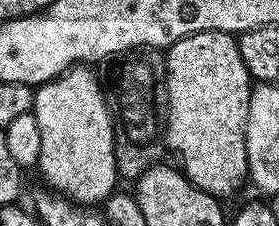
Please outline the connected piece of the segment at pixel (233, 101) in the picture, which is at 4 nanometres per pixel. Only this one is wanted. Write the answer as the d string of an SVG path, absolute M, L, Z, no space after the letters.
M213 29L203 33L193 33L181 37L175 45L165 50L166 100L168 116L164 122L164 132L171 150L182 156L180 168L186 178L197 189L210 193L213 197L226 199L247 180L246 167L246 120L249 117L249 101L252 78L244 59L240 55L235 34L221 33Z

